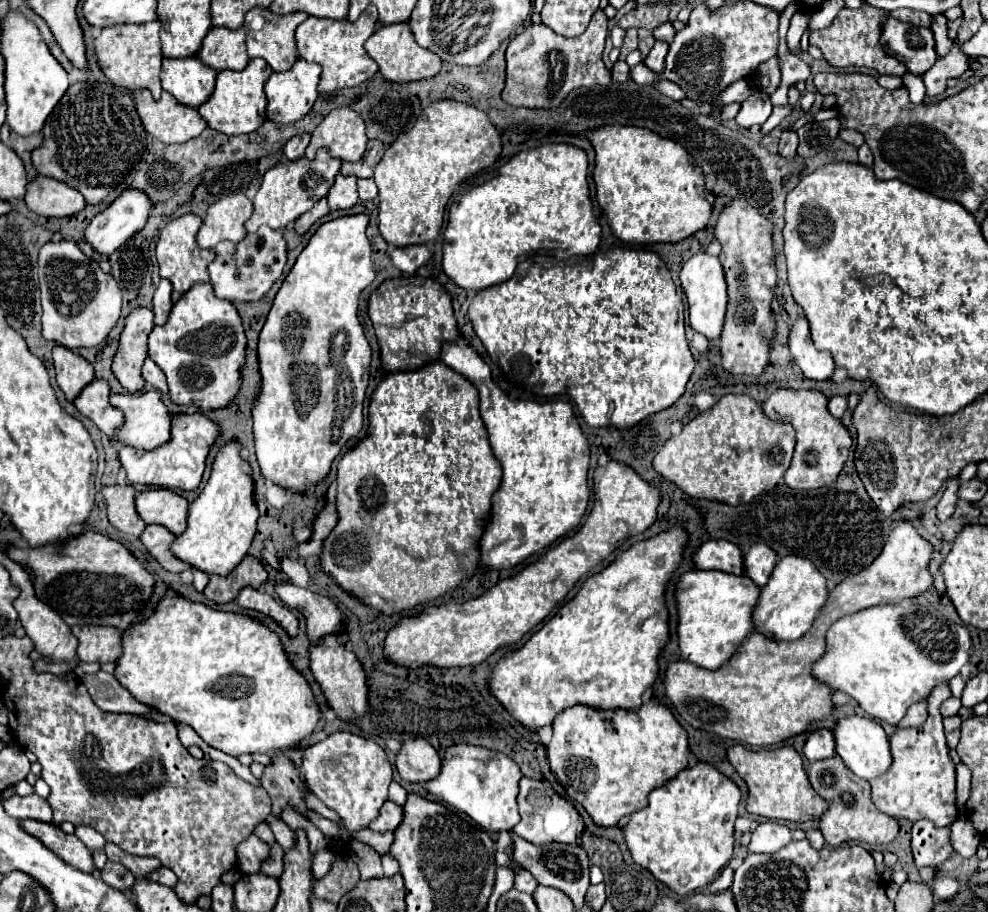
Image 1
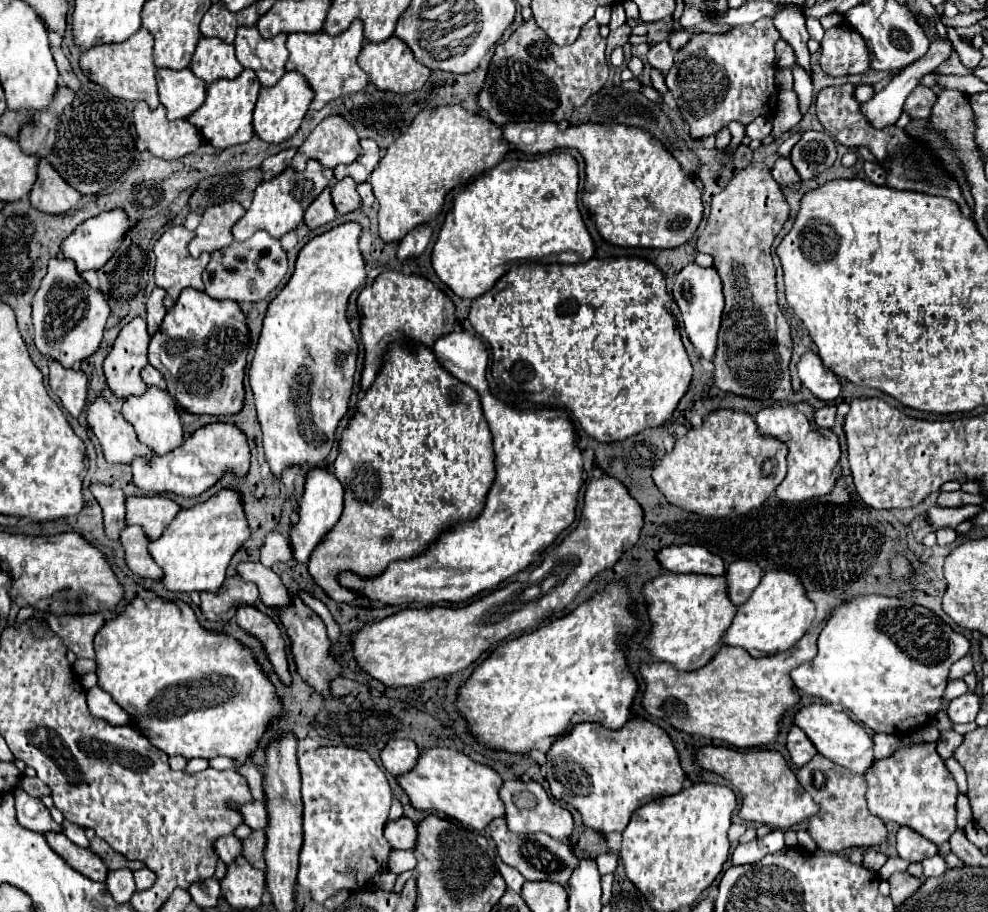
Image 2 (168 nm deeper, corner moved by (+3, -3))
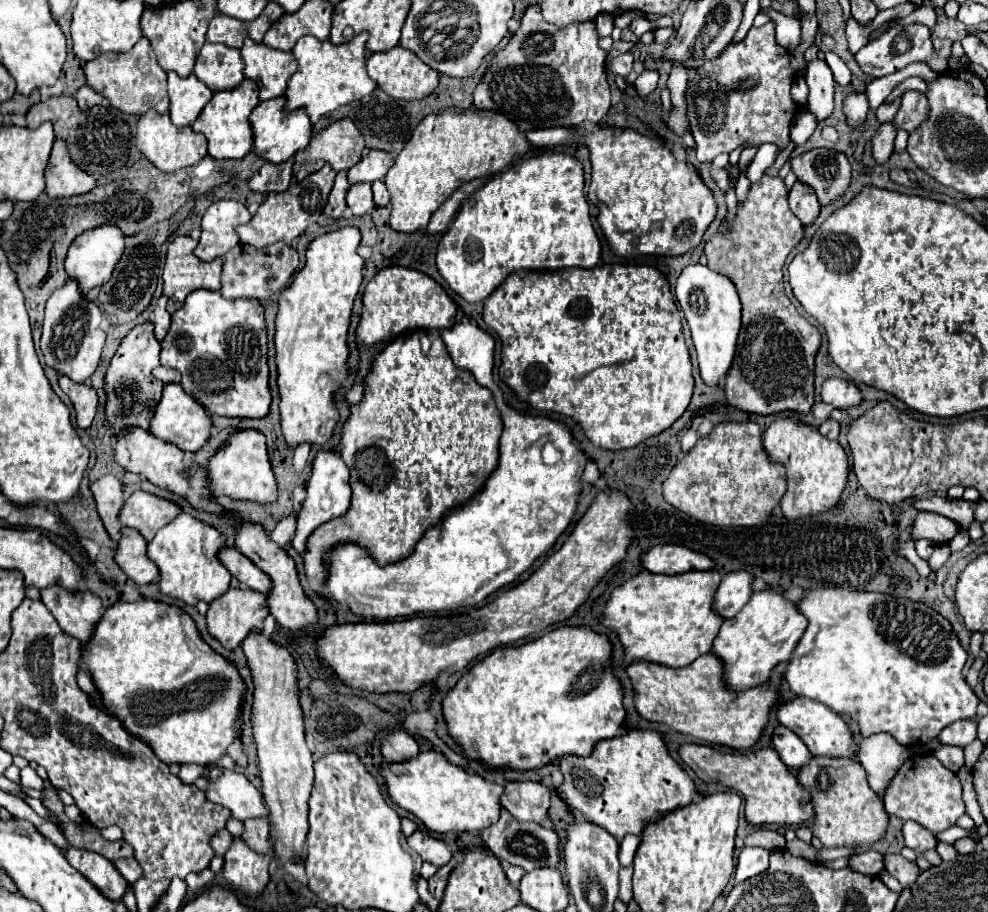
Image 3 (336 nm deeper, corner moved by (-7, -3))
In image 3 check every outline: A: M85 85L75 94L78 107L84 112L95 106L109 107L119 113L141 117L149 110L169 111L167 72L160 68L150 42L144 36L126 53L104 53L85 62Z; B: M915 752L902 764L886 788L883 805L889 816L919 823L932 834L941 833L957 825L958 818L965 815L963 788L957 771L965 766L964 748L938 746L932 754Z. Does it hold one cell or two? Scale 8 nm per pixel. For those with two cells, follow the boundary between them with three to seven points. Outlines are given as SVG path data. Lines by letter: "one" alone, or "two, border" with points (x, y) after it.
A: two, border (85, 85), (87, 84), (97, 93), (101, 94), (109, 105)
B: two, border (933, 753), (947, 768), (956, 774)

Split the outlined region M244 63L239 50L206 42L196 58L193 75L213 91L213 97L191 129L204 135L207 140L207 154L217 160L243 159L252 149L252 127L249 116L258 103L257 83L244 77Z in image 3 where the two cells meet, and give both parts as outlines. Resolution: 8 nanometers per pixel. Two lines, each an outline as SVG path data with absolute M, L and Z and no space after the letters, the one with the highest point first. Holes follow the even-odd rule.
M206 42L201 47L196 58L193 75L197 77L201 83L208 86L210 91L219 92L234 89L237 85L240 85L245 78L243 70L244 63L239 50L221 45L220 43Z
M245 79L234 89L213 92L213 97L198 118L192 123L191 129L204 135L207 140L207 154L217 160L243 159L252 149L252 127L249 116L260 103L257 83Z

